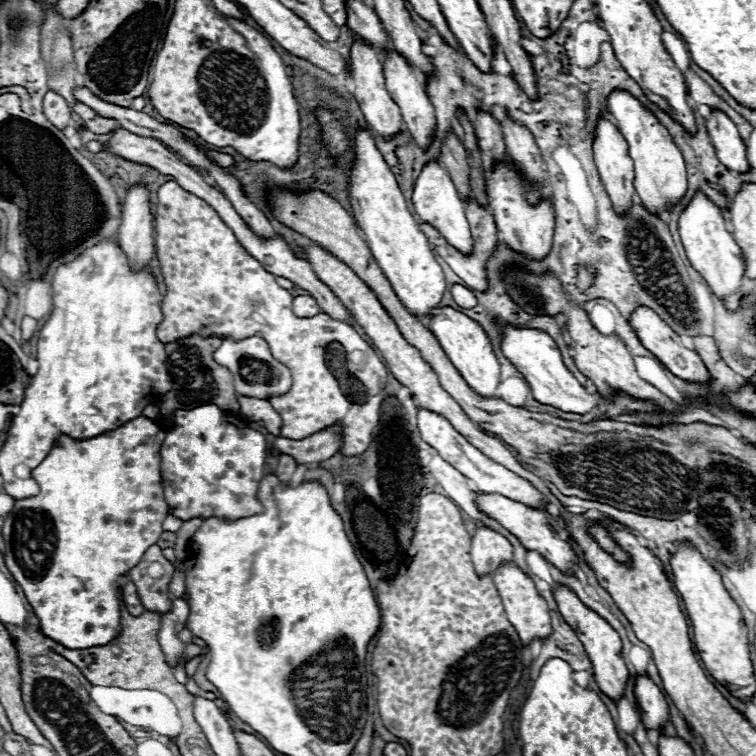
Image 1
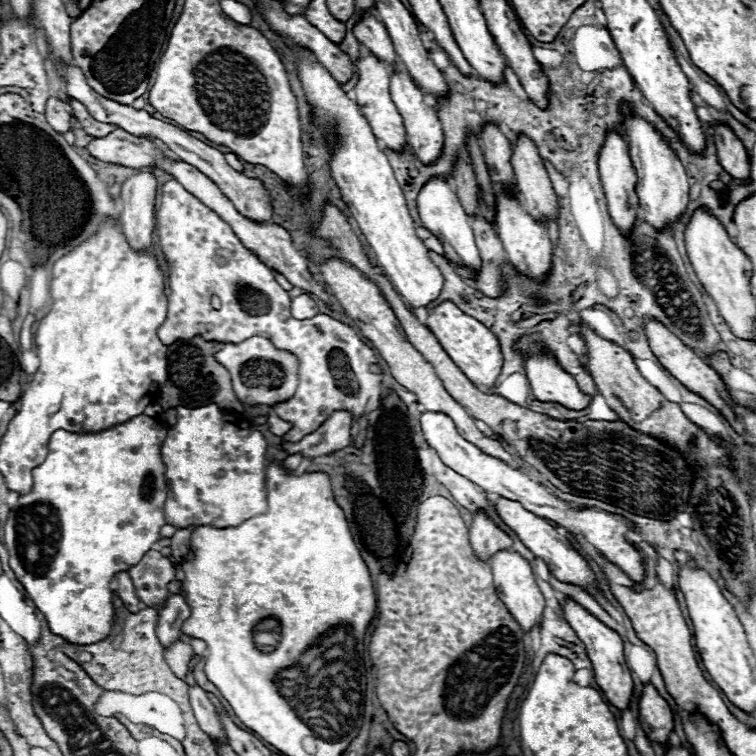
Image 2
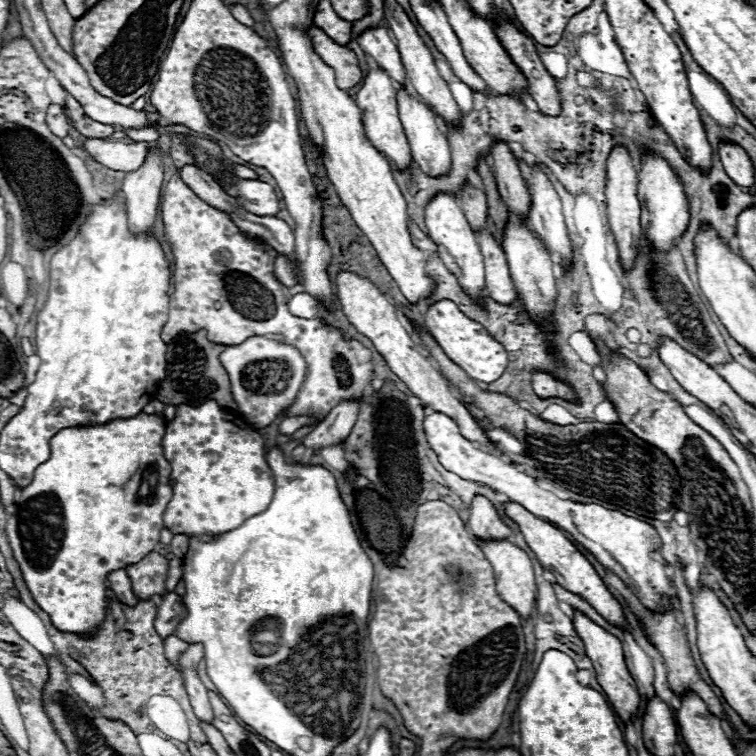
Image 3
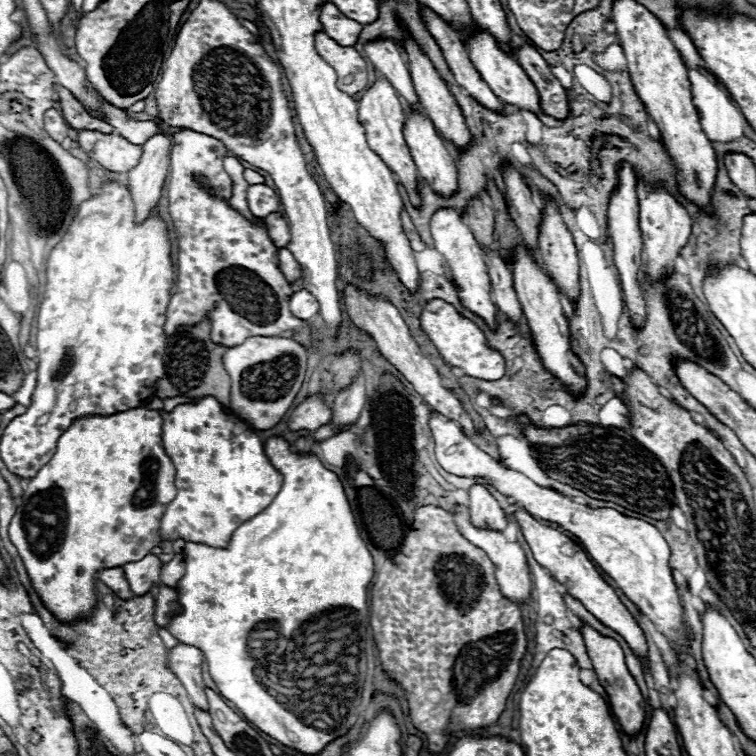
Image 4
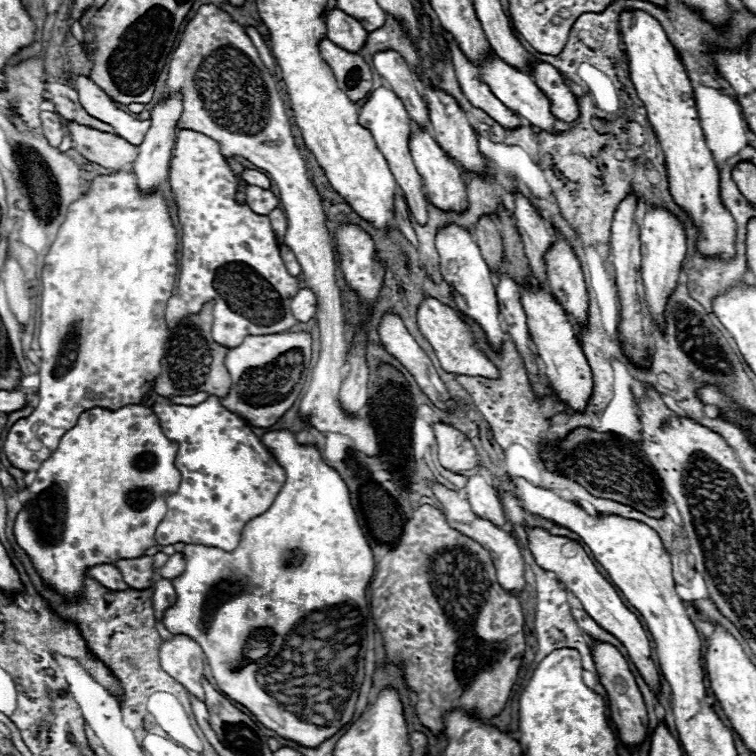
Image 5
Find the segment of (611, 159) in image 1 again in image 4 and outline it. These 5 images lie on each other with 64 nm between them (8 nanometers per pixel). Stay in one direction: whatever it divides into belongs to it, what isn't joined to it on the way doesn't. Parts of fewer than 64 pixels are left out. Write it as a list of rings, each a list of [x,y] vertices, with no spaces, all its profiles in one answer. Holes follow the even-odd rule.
[[[622,162],[618,168],[618,186],[614,194],[610,196],[608,206],[608,234],[614,242],[614,264],[618,268],[624,300],[628,304],[628,312],[632,316],[632,322],[644,322],[644,298],[638,286],[638,270],[642,266],[642,232],[640,232],[640,206],[638,206],[638,178],[628,162]]]

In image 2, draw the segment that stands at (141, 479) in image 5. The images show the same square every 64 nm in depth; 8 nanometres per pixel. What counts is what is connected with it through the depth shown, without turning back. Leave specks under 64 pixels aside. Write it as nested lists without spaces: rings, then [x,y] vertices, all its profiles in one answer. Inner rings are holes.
[[[136,416],[124,424],[118,424],[114,428],[96,432],[96,434],[74,434],[74,432],[66,432],[66,430],[56,430],[50,438],[50,452],[46,456],[46,460],[32,470],[34,476],[34,488],[30,494],[20,496],[18,506],[14,510],[10,510],[10,516],[4,524],[4,538],[6,538],[6,550],[10,556],[10,568],[16,574],[16,578],[20,580],[20,584],[24,586],[28,598],[34,602],[34,606],[38,608],[38,612],[46,618],[48,628],[52,634],[58,634],[62,638],[66,638],[66,642],[70,644],[78,644],[84,646],[86,642],[100,642],[102,638],[106,638],[110,634],[110,626],[114,624],[114,602],[112,602],[112,578],[118,572],[126,572],[130,566],[138,564],[142,560],[142,556],[152,548],[152,544],[156,544],[160,540],[160,528],[166,524],[164,518],[164,502],[166,502],[166,478],[164,478],[164,462],[160,456],[160,446],[166,438],[166,428],[162,428],[154,418],[150,416]]]

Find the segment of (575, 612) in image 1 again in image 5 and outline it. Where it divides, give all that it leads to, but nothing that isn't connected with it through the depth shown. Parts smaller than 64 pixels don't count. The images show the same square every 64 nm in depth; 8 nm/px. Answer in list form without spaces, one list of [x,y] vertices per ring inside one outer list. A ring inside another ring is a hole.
[[[592,640],[592,660],[596,664],[600,684],[606,688],[610,718],[616,726],[620,742],[624,742],[628,748],[638,746],[640,742],[644,742],[644,738],[648,734],[648,714],[646,714],[646,704],[644,704],[642,694],[638,690],[638,684],[636,684],[636,680],[628,668],[626,658],[618,652],[616,646],[612,646],[608,642]]]

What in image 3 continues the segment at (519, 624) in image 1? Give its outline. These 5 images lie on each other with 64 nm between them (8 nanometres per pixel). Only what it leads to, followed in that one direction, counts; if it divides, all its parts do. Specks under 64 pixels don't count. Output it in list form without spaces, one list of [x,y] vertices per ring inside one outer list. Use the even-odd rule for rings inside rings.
[[[490,542],[480,544],[488,562],[494,568],[496,590],[500,598],[518,610],[522,620],[530,618],[534,602],[538,596],[532,562],[524,550],[510,542]]]

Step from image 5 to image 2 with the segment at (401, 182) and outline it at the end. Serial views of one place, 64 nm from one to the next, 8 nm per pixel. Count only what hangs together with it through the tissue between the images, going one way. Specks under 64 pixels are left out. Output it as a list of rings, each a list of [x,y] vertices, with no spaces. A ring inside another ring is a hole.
[[[374,54],[360,56],[360,58],[356,58],[354,64],[356,64],[356,76],[358,76],[356,86],[354,86],[354,96],[356,96],[356,104],[362,110],[362,116],[368,120],[368,124],[382,148],[400,150],[406,142],[406,130],[402,124],[402,116],[390,98],[390,90],[388,90],[390,68],[384,62],[380,62],[378,58],[374,58]]]

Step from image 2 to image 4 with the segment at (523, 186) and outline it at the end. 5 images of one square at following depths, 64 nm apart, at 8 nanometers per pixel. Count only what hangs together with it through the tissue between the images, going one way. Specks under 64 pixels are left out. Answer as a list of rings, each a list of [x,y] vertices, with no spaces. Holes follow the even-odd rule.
[[[542,198],[542,226],[538,226],[538,254],[546,272],[554,278],[558,290],[566,298],[578,296],[578,252],[572,242],[572,236],[558,212],[558,204],[552,198]]]

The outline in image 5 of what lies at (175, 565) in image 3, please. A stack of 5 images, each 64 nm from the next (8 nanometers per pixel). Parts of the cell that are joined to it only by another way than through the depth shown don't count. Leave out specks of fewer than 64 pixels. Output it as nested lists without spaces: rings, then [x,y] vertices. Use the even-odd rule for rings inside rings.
[[[172,554],[168,562],[158,570],[158,574],[166,580],[174,580],[178,578],[178,574],[182,574],[182,570],[184,570],[184,558],[180,554]]]

